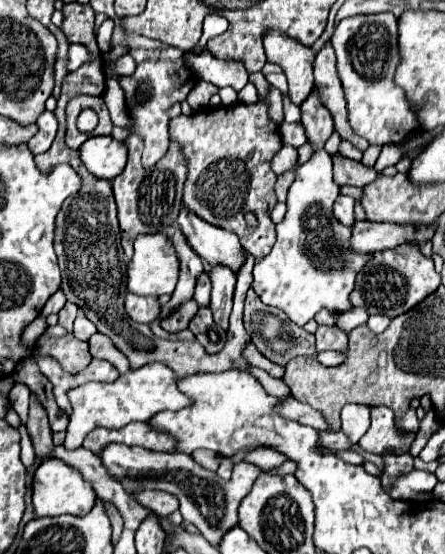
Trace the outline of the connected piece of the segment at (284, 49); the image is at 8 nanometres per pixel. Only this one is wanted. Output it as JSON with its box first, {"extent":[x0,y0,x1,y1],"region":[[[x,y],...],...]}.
{"extent":[263,31,315,105],"region":[[[267,31],[263,35],[263,47],[267,61],[283,67],[283,73],[289,81],[291,103],[301,105],[313,91],[315,53],[279,31]]]}

